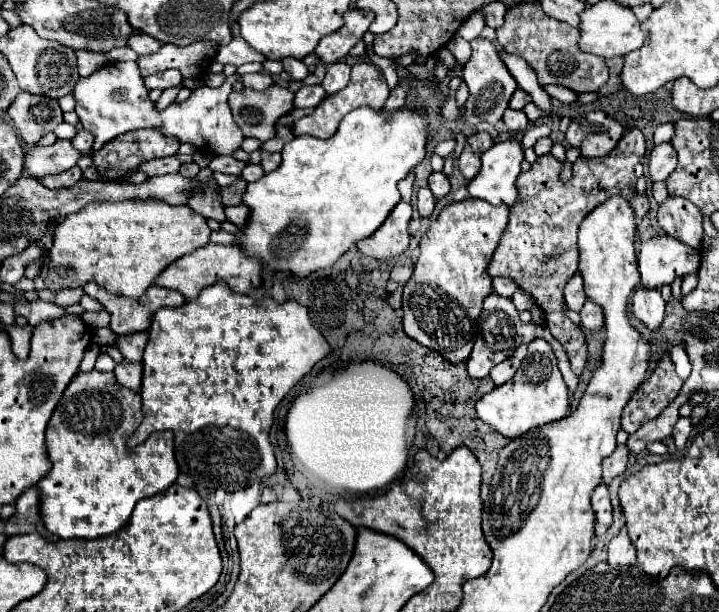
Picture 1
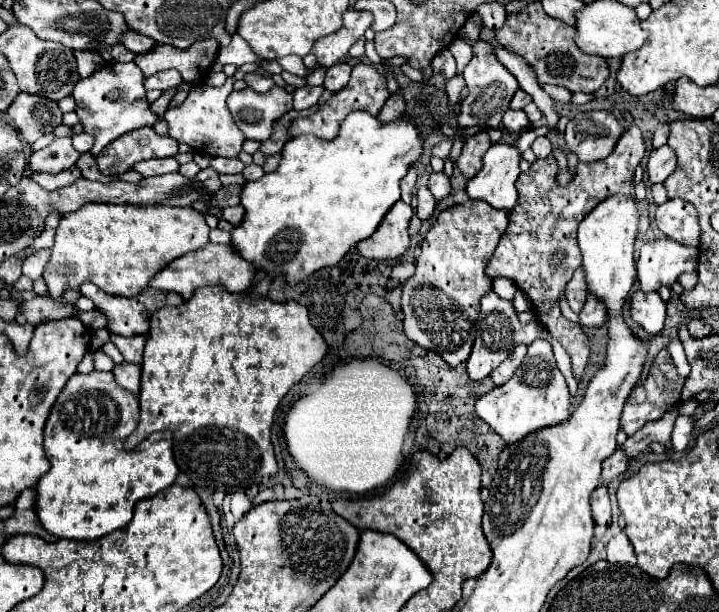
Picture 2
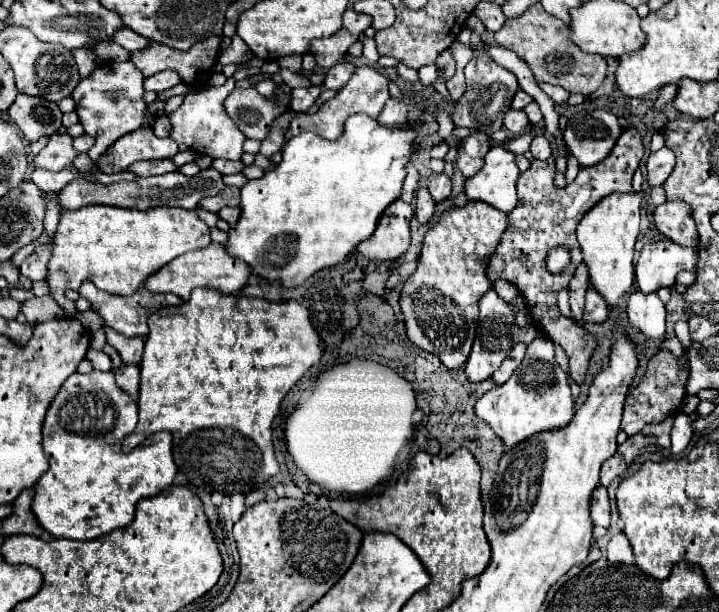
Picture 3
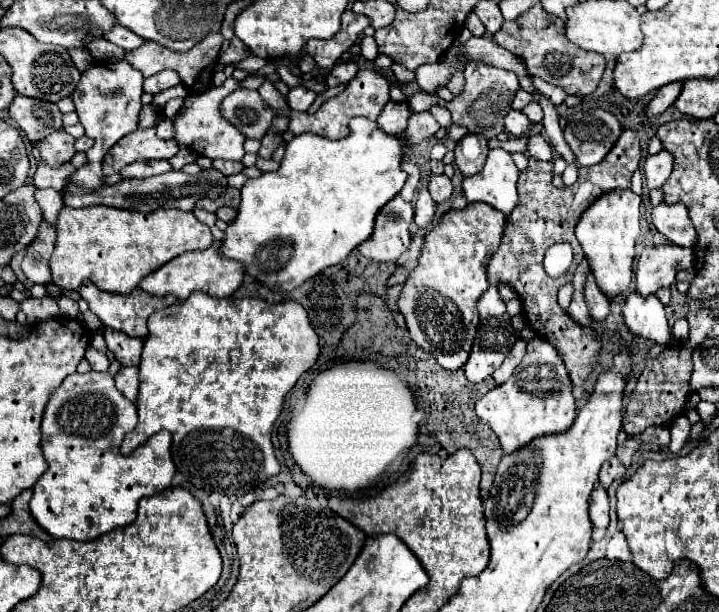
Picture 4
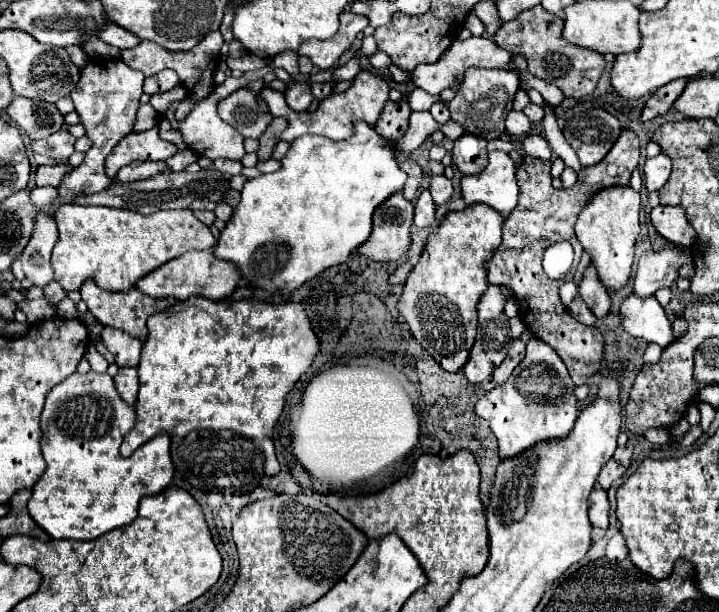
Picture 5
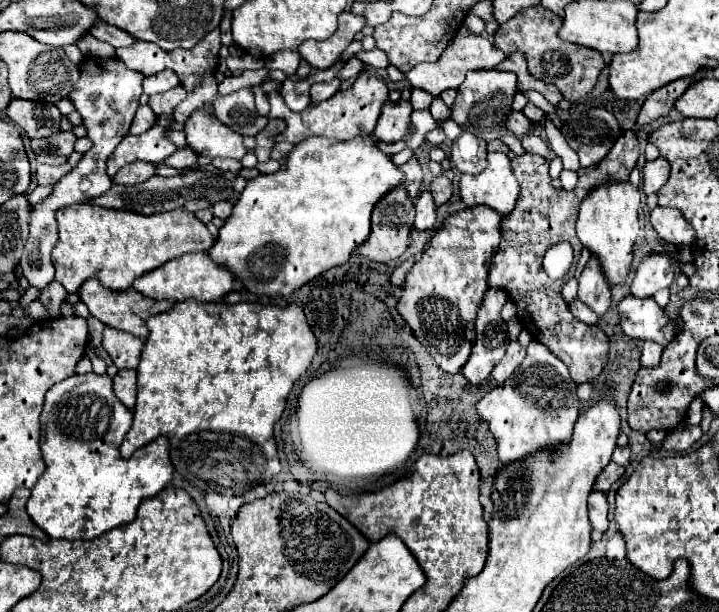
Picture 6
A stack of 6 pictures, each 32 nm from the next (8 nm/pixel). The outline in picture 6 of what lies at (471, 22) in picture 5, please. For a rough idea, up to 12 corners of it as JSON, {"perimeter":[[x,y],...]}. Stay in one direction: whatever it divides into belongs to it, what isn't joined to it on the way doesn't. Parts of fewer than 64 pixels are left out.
{"perimeter":[[474,14],[464,18],[472,34],[484,34],[486,22]]}

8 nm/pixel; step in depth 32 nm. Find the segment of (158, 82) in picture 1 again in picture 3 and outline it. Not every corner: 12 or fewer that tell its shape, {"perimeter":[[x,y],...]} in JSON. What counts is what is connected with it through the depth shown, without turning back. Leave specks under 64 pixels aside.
{"perimeter":[[174,70],[148,76],[144,90],[164,92],[180,84],[180,76]]}

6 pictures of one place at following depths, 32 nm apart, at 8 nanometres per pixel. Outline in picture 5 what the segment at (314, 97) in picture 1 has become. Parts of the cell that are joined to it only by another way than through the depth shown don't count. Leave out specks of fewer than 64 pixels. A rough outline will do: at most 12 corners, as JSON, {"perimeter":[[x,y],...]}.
{"perimeter":[[310,80],[288,84],[286,102],[302,112],[312,104]]}

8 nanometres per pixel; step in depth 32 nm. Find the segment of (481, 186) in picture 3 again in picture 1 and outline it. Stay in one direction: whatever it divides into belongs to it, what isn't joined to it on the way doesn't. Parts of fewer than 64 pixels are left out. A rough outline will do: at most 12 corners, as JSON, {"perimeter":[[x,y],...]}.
{"perimeter":[[518,140],[496,142],[482,154],[470,196],[512,206],[524,160]]}

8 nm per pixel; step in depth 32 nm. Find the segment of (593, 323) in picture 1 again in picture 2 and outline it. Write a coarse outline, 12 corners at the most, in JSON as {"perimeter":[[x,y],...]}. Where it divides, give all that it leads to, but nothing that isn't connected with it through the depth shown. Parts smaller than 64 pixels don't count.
{"perimeter":[[588,296],[580,324],[594,328],[606,322],[604,304]]}

